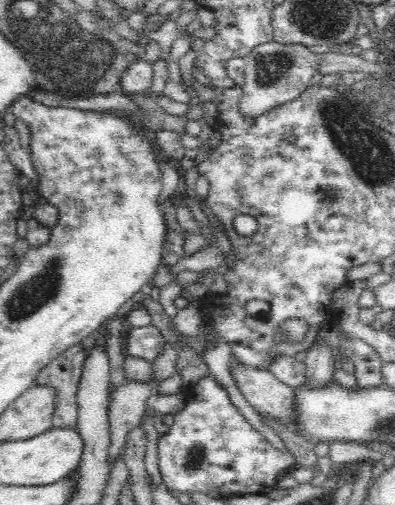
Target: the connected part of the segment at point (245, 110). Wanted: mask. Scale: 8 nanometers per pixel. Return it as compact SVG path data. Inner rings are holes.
M274 40L255 46L246 56L243 56L243 59L245 60L245 84L240 98L240 111L246 117L261 115L275 106L298 98L310 86L310 79L320 64L320 55L310 51L306 45L280 44Z

